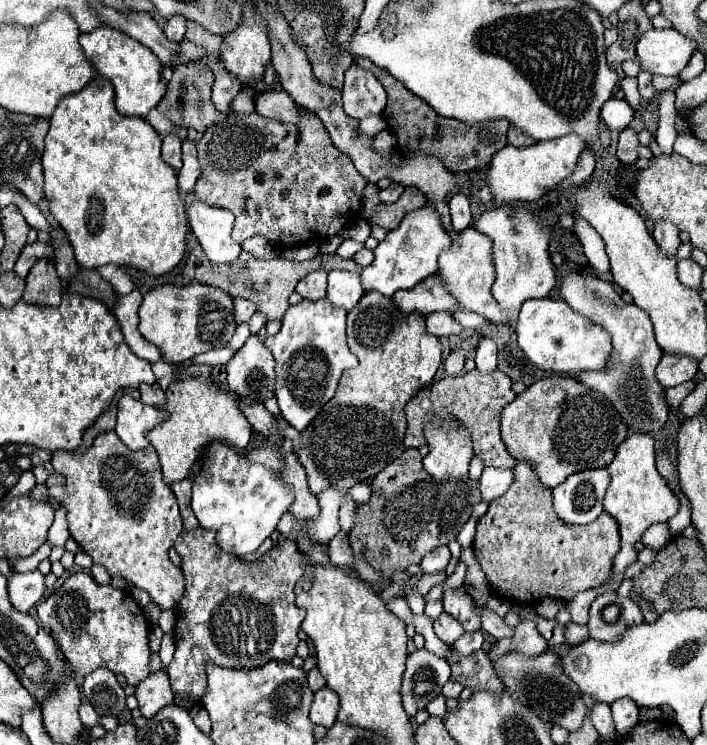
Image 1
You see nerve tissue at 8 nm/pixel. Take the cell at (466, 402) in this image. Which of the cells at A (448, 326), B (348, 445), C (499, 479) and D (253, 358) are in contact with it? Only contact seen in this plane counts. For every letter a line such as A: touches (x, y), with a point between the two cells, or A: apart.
A: apart
B: touches (405, 413)
C: touches (499, 467)
D: apart

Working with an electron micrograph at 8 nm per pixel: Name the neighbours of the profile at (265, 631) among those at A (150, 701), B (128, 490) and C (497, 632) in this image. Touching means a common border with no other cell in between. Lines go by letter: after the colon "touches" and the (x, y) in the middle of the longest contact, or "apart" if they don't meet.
A: touches (169, 681)
B: touches (184, 587)
C: apart

